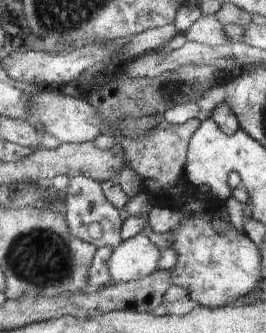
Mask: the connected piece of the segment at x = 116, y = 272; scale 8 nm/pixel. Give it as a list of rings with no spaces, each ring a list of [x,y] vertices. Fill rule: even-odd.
[[[146,232],[127,239],[113,250],[108,262],[111,282],[140,281],[158,271],[159,249]]]

